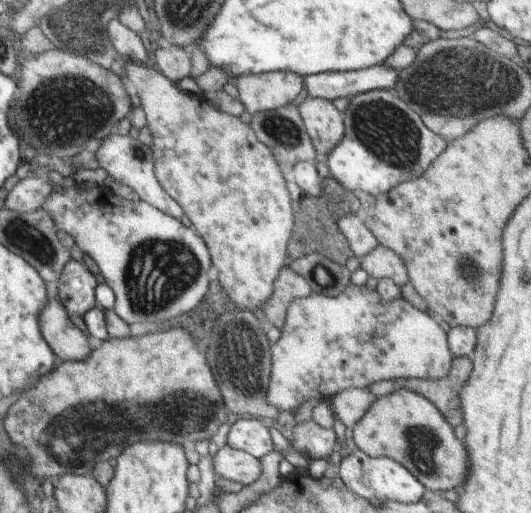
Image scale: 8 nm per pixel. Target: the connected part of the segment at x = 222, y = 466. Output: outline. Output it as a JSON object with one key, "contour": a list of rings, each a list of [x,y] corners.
{"contour":[[[228,445],[215,452],[213,471],[216,478],[232,480],[244,486],[253,485],[262,474],[259,459]]]}

